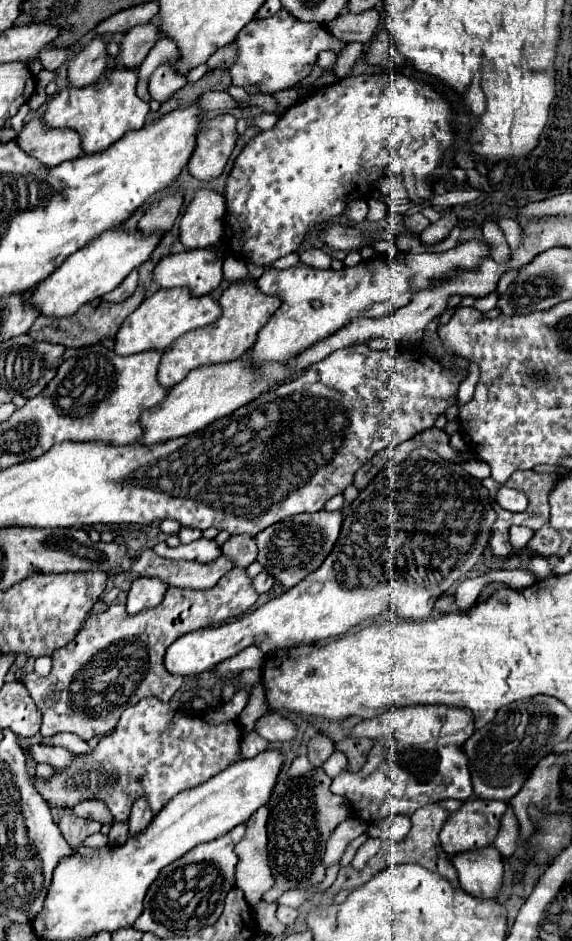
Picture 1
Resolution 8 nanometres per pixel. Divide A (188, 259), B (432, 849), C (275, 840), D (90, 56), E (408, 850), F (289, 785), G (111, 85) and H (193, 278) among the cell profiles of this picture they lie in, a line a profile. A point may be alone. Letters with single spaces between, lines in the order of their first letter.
A H
B E
C F
D
G

